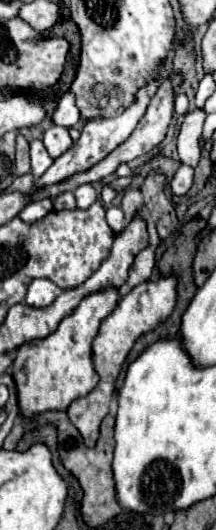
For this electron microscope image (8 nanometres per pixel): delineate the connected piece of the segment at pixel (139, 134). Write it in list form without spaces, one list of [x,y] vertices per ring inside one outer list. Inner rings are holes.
[[[172,73],[170,77],[166,77],[166,79],[162,81],[160,89],[154,93],[154,97],[152,97],[152,101],[150,101],[150,105],[148,105],[144,117],[140,119],[140,123],[136,125],[136,129],[132,131],[132,135],[130,135],[124,143],[120,143],[110,155],[106,155],[98,165],[94,165],[90,171],[84,171],[84,173],[78,173],[78,175],[70,177],[70,179],[64,181],[64,183],[58,183],[58,185],[46,187],[46,189],[42,189],[42,191],[38,191],[38,193],[32,193],[32,197],[34,197],[34,199],[56,197],[56,195],[60,195],[60,193],[64,193],[64,191],[72,191],[72,189],[76,189],[76,187],[82,185],[82,183],[94,183],[94,181],[100,181],[100,179],[104,179],[106,175],[114,173],[116,167],[118,167],[120,163],[128,163],[128,161],[132,161],[132,159],[136,159],[136,157],[140,157],[140,155],[146,155],[146,153],[152,151],[156,145],[160,145],[160,143],[164,141],[166,133],[168,133],[168,127],[170,127],[170,121],[172,121],[172,115],[174,115],[174,95],[176,95],[176,87],[180,87],[182,81],[184,81],[184,77],[178,75],[178,73]]]

